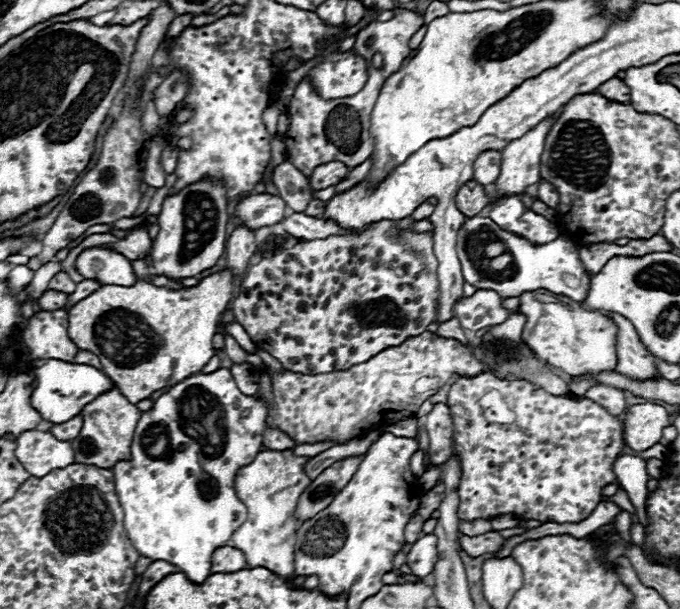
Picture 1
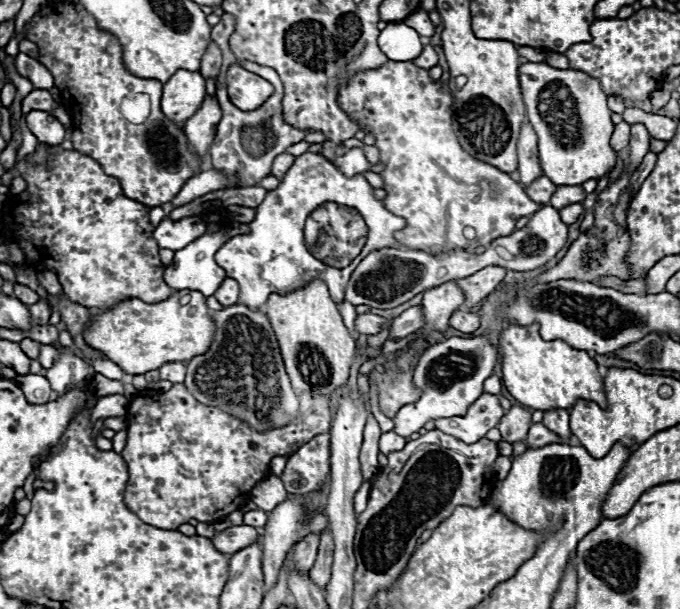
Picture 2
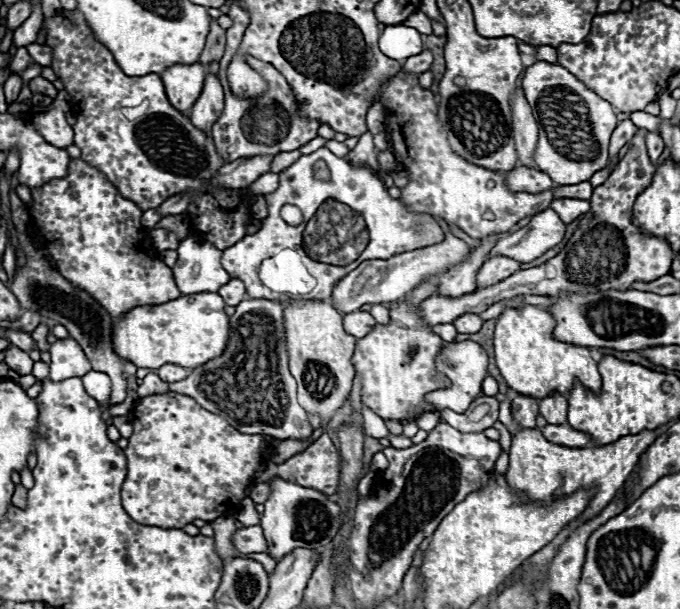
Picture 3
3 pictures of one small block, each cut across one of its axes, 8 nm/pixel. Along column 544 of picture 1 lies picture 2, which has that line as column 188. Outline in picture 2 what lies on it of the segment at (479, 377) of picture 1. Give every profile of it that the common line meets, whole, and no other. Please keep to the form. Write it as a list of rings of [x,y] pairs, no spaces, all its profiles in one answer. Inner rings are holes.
[[[174,384],[168,392],[140,394],[128,406],[128,442],[122,450],[122,456],[128,464],[128,484],[124,492],[124,504],[130,512],[134,512],[142,522],[162,528],[176,530],[180,524],[186,524],[190,518],[198,522],[218,522],[224,520],[230,512],[240,510],[244,502],[250,498],[248,492],[264,480],[270,472],[270,458],[292,454],[296,444],[304,444],[318,434],[330,430],[330,408],[328,398],[324,396],[300,396],[298,418],[284,426],[268,432],[256,432],[242,420],[220,412],[218,408],[208,408],[194,400],[194,396],[182,386]]]

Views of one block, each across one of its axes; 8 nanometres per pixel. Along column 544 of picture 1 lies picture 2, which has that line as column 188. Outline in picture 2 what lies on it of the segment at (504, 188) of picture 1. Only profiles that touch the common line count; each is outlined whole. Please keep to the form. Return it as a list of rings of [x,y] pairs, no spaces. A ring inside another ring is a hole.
[[[206,94],[204,102],[194,112],[194,116],[184,122],[184,130],[190,140],[190,146],[198,154],[208,152],[208,148],[216,136],[216,124],[220,122],[220,116],[222,116],[222,110],[220,110],[218,98]]]

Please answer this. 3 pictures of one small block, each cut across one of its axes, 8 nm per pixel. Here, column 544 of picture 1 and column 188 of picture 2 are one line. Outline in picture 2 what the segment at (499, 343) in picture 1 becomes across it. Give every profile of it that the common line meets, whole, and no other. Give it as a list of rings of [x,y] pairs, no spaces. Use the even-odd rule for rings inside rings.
[[[234,304],[214,312],[214,320],[216,340],[204,356],[196,356],[188,362],[184,386],[198,402],[220,408],[250,424],[254,430],[264,432],[290,424],[298,416],[298,398],[284,370],[284,360],[268,314],[244,304]]]

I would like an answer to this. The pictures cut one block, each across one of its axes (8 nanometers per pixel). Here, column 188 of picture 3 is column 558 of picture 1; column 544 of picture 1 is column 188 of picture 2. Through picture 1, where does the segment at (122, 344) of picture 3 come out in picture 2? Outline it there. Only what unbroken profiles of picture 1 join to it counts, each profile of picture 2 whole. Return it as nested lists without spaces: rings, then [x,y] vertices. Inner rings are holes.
[[[182,290],[156,304],[146,304],[136,298],[118,302],[114,308],[92,318],[88,332],[84,332],[84,340],[88,340],[92,348],[100,350],[108,360],[116,362],[126,374],[136,376],[158,370],[166,362],[186,362],[194,356],[206,354],[214,334],[216,324],[212,320],[212,310],[206,306],[206,296],[202,302],[200,292]],[[186,294],[190,294],[190,302],[180,304],[180,298]]]

